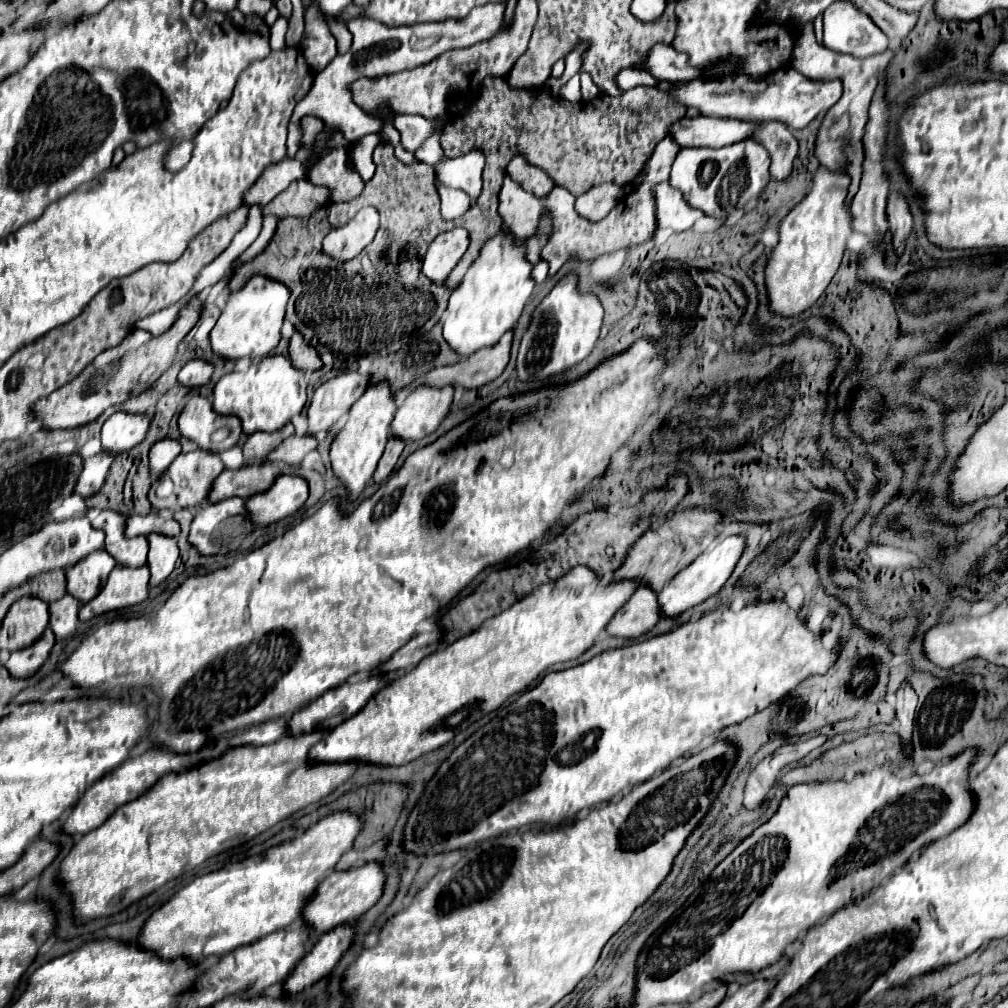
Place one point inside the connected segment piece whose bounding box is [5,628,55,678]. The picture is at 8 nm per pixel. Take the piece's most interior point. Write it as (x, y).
(22, 664)

